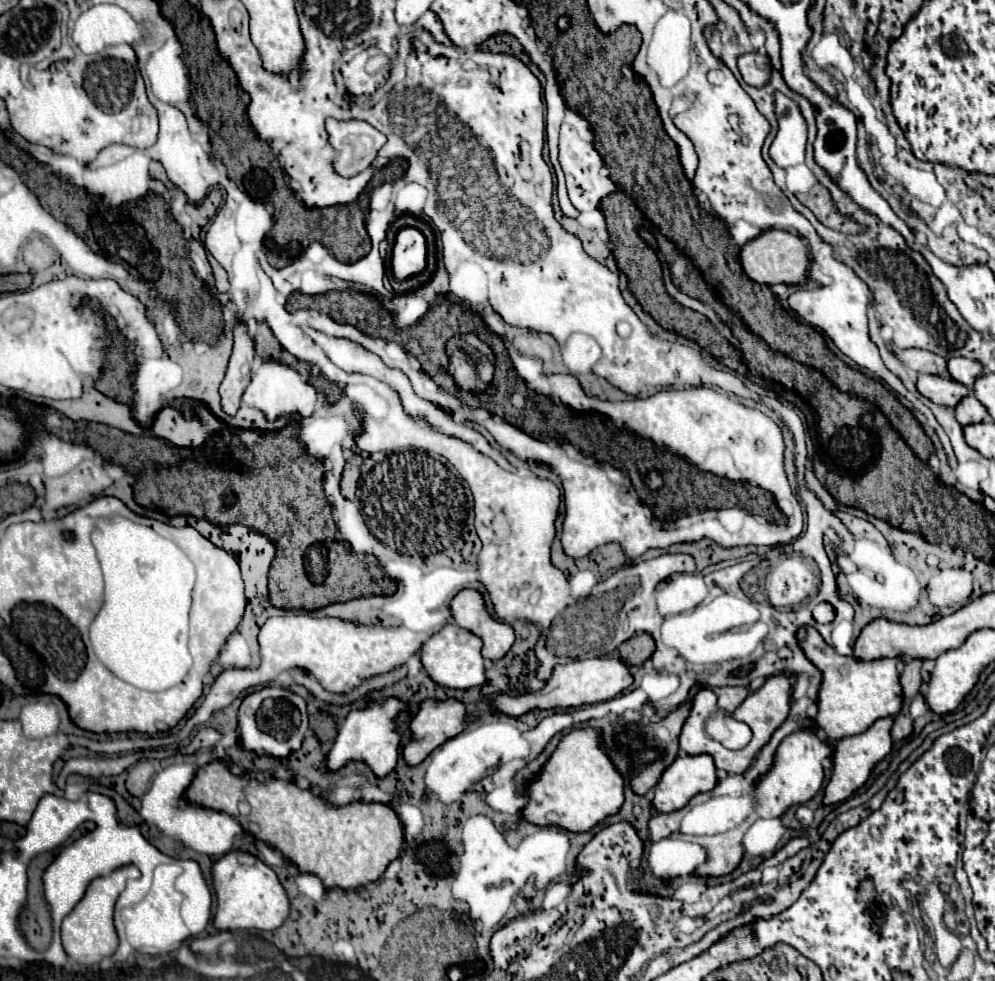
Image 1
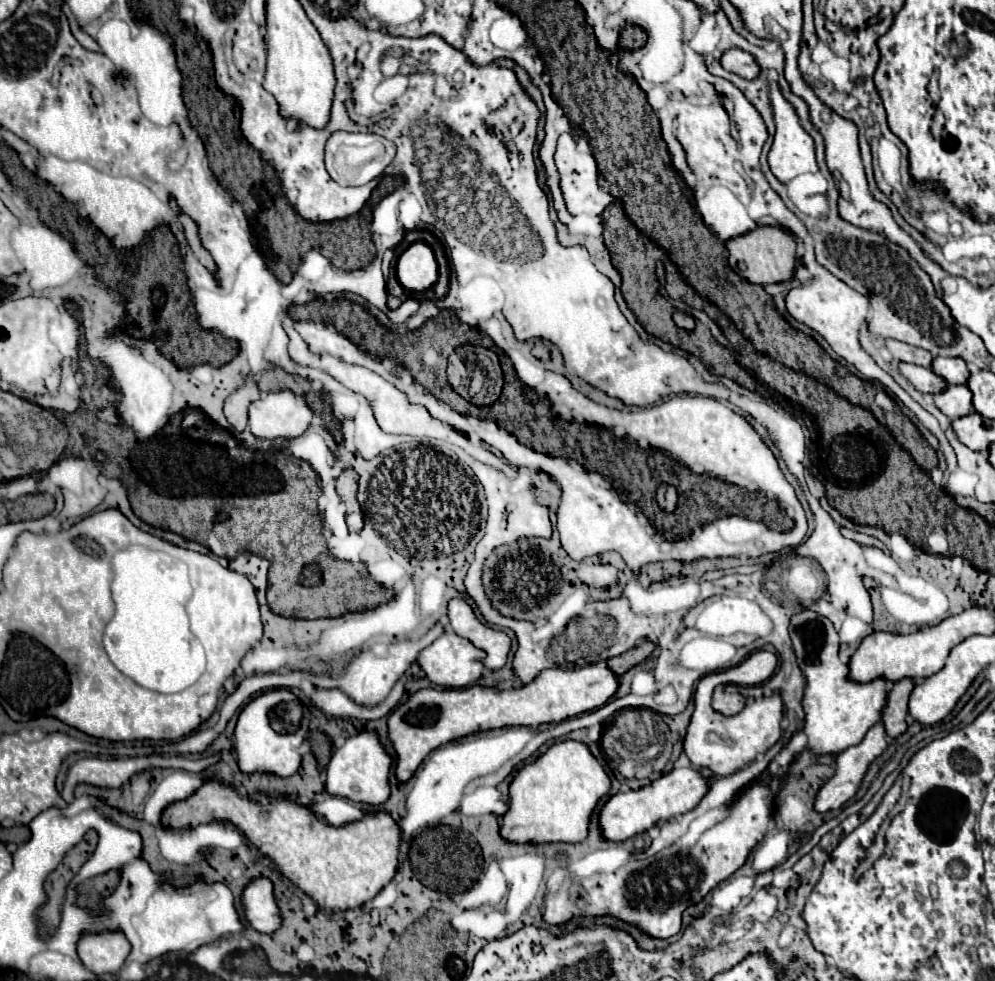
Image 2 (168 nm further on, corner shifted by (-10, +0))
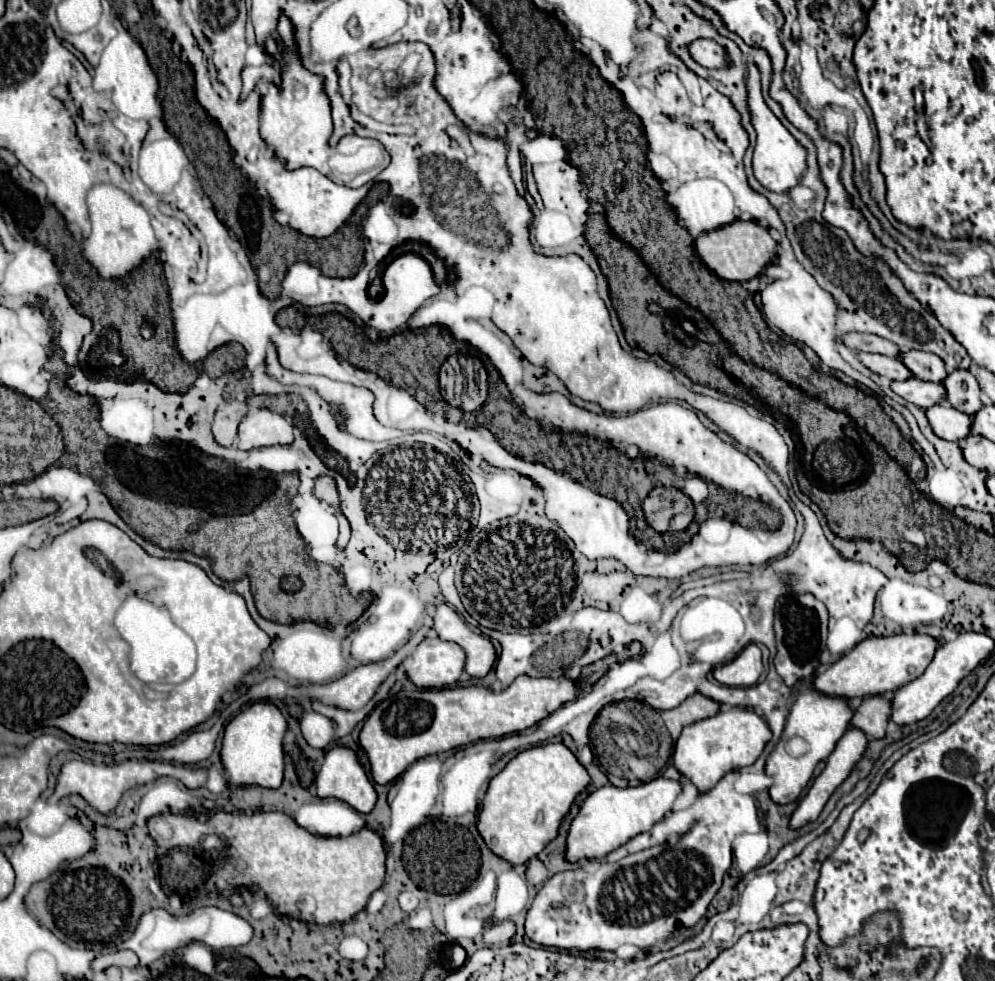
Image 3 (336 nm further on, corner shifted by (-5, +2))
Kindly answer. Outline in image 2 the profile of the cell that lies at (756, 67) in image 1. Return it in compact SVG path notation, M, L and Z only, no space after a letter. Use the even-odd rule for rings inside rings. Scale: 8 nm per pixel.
M733 48L733 50L727 50L723 56L721 56L721 64L723 68L727 68L729 72L741 76L741 78L747 78L747 80L755 80L761 72L755 56L751 56L749 52L743 52L739 48Z

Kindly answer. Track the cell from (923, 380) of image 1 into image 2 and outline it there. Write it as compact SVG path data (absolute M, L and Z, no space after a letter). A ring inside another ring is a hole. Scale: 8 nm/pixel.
M899 364L901 374L923 394L941 394L947 390L947 382L931 368L923 368L923 366L915 366L915 364Z

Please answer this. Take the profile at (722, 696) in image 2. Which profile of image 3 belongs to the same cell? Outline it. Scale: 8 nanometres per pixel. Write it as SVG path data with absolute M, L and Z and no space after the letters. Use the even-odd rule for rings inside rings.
M694 694L694 696L686 698L680 706L676 706L672 710L664 710L660 714L662 714L662 720L664 720L672 740L676 740L684 726L714 716L718 712L718 706L720 706L718 702L706 700L706 696L702 696L702 694Z

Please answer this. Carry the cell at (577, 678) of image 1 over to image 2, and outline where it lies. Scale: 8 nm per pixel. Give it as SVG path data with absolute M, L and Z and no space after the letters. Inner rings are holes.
M587 664L573 670L551 668L541 672L531 684L509 692L483 686L463 690L419 690L389 716L389 740L397 752L397 778L401 782L411 780L427 754L451 740L501 726L539 726L543 722L561 722L565 718L601 708L615 696L617 690L619 676L599 664Z

